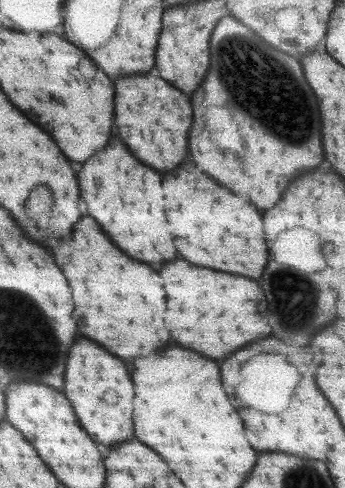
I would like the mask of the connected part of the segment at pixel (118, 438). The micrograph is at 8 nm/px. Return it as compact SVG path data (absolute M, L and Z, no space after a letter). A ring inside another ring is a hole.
M79 338L69 350L66 368L62 393L69 401L78 423L87 432L87 436L93 442L103 444L105 448L129 440L133 436L131 424L133 384L125 366L115 356L107 354L93 342Z

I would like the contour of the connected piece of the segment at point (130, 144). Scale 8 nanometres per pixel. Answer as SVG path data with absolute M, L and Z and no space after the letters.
M139 74L115 82L115 126L125 148L153 170L173 170L187 158L191 106L185 94L171 88L161 78Z

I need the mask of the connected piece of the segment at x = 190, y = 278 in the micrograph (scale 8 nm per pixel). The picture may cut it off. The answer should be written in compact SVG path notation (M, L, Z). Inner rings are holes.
M171 260L157 272L163 278L163 290L167 300L165 324L171 338L201 356L211 360L223 360L231 352L243 348L249 342L261 340L269 334L267 304L263 292L253 280L243 276L231 276L207 268L189 266L185 260Z

